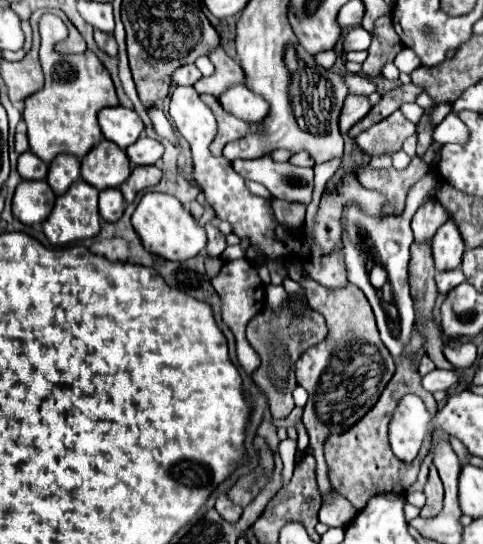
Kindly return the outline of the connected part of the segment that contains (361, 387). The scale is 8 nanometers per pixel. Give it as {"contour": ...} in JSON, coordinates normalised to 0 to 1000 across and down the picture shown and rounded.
{"contour":[[[596,476],[590,480],[596,509],[621,520],[638,561],[671,579],[679,597],[679,619],[642,638],[613,667],[613,697],[642,730],[629,748],[629,785],[638,789],[646,836],[654,844],[654,873],[667,910],[683,903],[679,862],[671,847],[671,807],[692,796],[712,796],[737,774],[745,774],[783,737],[787,722],[812,697],[820,671],[807,645],[795,638],[774,572],[758,550],[758,542],[737,524],[716,524],[712,531],[675,531],[658,517],[650,517],[629,494],[623,478]]]}

